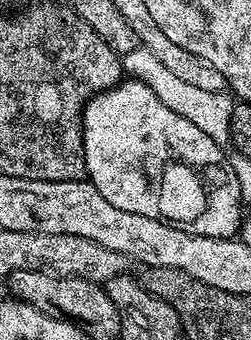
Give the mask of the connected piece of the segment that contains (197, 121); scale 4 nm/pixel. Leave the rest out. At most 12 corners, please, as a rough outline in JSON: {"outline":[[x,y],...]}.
{"outline":[[141,45],[124,75],[153,88],[165,108],[209,140],[231,142],[235,102],[177,80]]}

